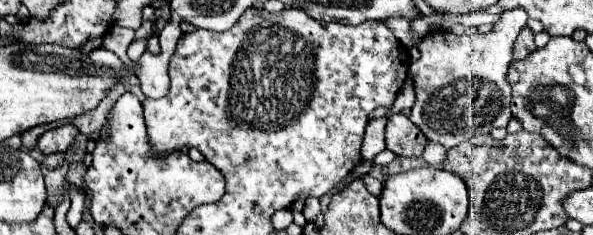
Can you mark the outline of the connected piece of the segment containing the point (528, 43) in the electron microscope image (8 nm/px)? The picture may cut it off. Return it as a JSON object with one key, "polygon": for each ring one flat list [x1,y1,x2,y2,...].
{"polygon":[[524,27,520,31,520,35,518,35,518,39,516,39,516,45,514,45,514,59,524,59,534,49,536,49,536,45,534,45,534,33,528,27]]}

